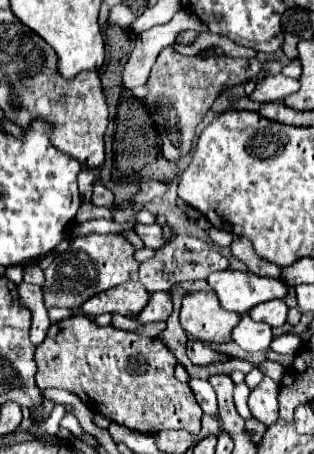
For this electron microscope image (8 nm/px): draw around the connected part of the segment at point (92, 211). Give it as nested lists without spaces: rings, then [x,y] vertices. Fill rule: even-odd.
[[[82,202],[75,216],[75,221],[82,223],[92,219],[113,219],[110,210],[106,207],[97,207],[91,202]]]

